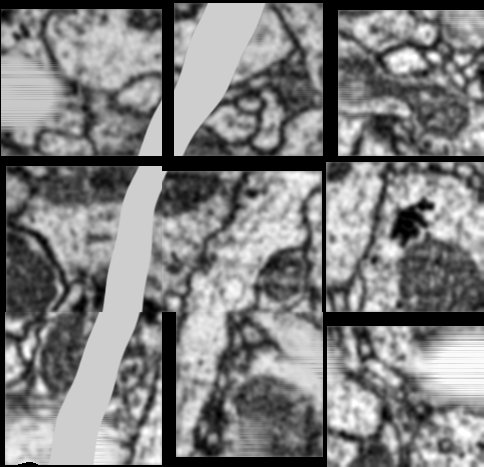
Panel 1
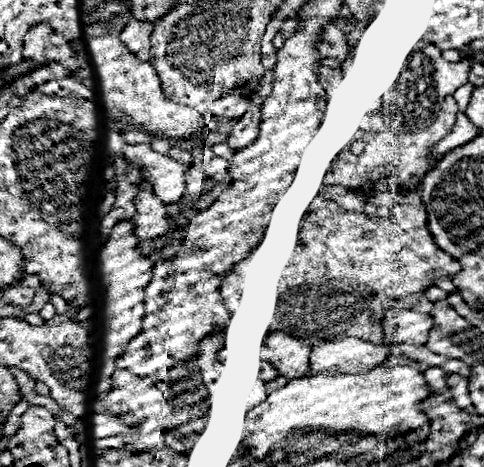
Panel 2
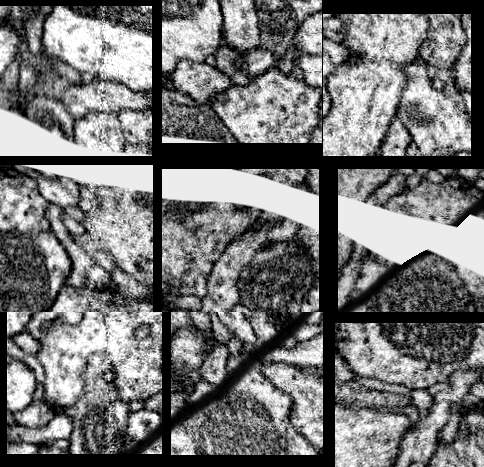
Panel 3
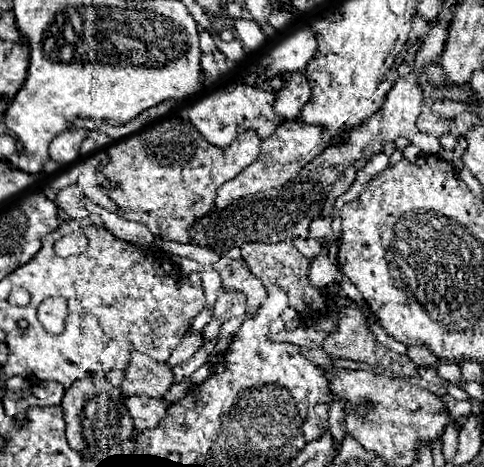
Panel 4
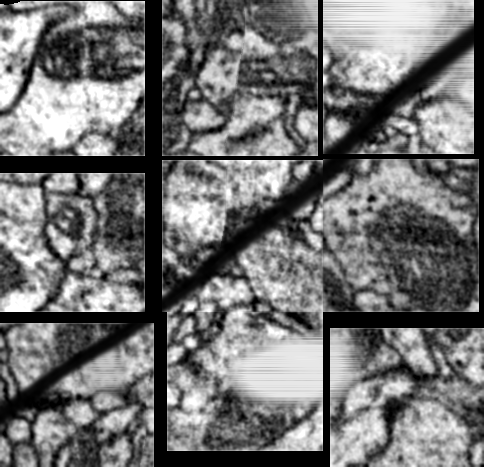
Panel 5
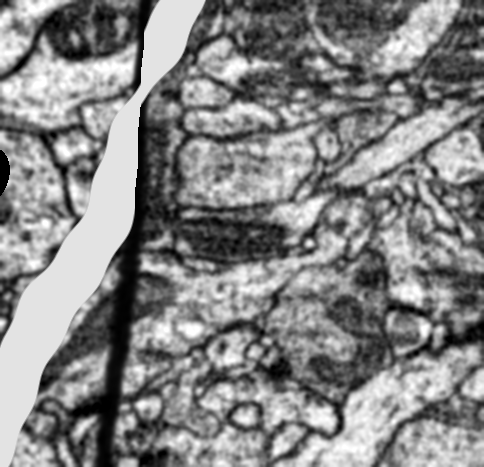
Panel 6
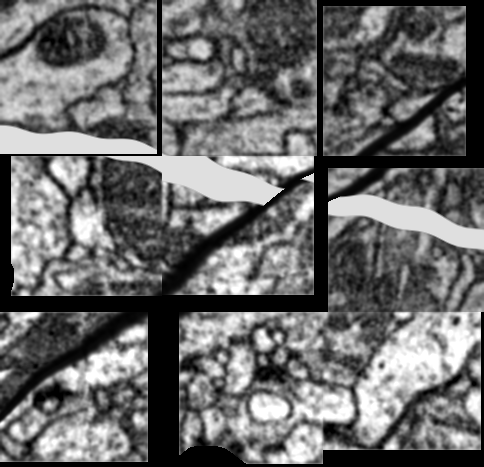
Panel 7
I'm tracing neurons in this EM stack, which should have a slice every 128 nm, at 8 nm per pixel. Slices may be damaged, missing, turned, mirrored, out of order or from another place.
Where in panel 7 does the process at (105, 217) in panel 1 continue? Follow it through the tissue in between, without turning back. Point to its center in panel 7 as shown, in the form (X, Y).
(310, 90)

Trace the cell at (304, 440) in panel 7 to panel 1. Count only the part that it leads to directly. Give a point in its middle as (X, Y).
(340, 452)

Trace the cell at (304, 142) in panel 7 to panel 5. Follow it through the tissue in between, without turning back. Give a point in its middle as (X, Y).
(312, 124)

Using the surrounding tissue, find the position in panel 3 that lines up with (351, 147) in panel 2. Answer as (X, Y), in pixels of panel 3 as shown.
(149, 328)

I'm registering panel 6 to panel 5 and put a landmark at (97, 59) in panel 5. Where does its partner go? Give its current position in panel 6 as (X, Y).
(104, 25)

